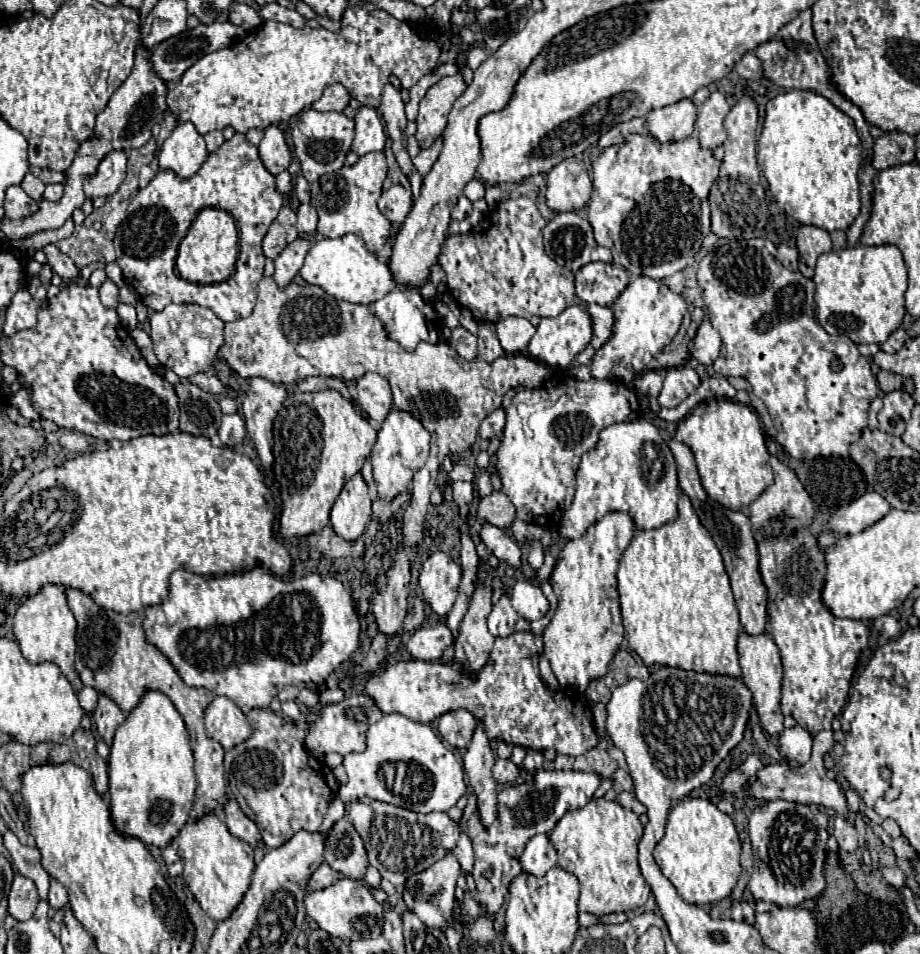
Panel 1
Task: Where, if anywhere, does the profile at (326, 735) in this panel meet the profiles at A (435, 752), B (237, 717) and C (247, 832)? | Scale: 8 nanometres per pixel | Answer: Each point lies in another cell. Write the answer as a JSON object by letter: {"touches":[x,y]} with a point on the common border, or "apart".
{"A":{"touches":[365,737]},"B":"apart","C":"apart"}

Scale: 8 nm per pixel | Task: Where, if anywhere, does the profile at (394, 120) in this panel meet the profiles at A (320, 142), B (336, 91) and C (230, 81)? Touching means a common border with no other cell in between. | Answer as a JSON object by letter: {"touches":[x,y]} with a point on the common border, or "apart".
{"A":"apart","B":"apart","C":{"touches":[381,94]}}

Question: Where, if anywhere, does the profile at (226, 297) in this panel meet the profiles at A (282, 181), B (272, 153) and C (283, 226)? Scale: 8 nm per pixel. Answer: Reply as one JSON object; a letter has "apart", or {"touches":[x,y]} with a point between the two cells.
{"A":{"touches":[276,189]},"B":{"touches":[263,163]},"C":{"touches":[267,231]}}

